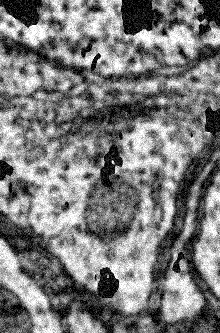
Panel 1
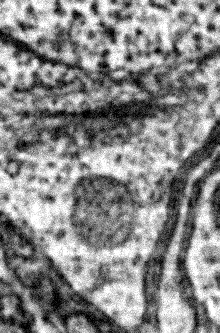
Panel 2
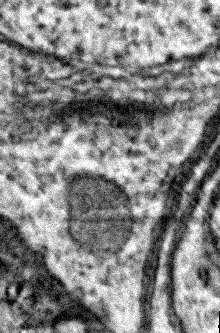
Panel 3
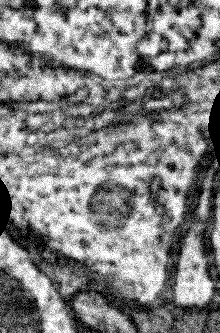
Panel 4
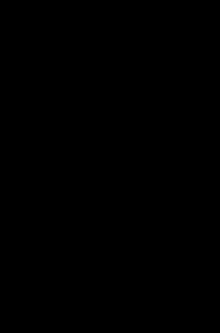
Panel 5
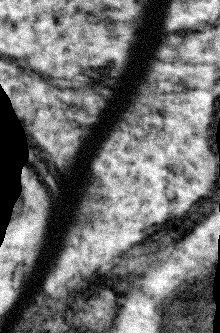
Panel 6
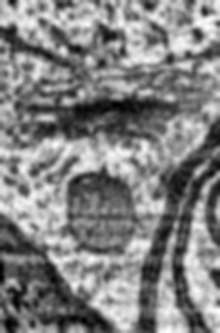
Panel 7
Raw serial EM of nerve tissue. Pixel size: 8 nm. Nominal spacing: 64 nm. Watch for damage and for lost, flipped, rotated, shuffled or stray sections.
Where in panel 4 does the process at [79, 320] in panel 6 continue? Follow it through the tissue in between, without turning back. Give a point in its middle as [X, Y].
[92, 308]

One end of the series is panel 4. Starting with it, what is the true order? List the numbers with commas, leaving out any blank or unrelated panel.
4, 6, 1, 2, 7, 3

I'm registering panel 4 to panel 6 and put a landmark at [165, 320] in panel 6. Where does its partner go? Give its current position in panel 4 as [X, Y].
[35, 331]

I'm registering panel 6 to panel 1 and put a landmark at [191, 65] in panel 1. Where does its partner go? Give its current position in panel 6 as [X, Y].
[47, 77]

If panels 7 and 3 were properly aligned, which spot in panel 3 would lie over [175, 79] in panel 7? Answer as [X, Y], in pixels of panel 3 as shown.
[173, 81]

